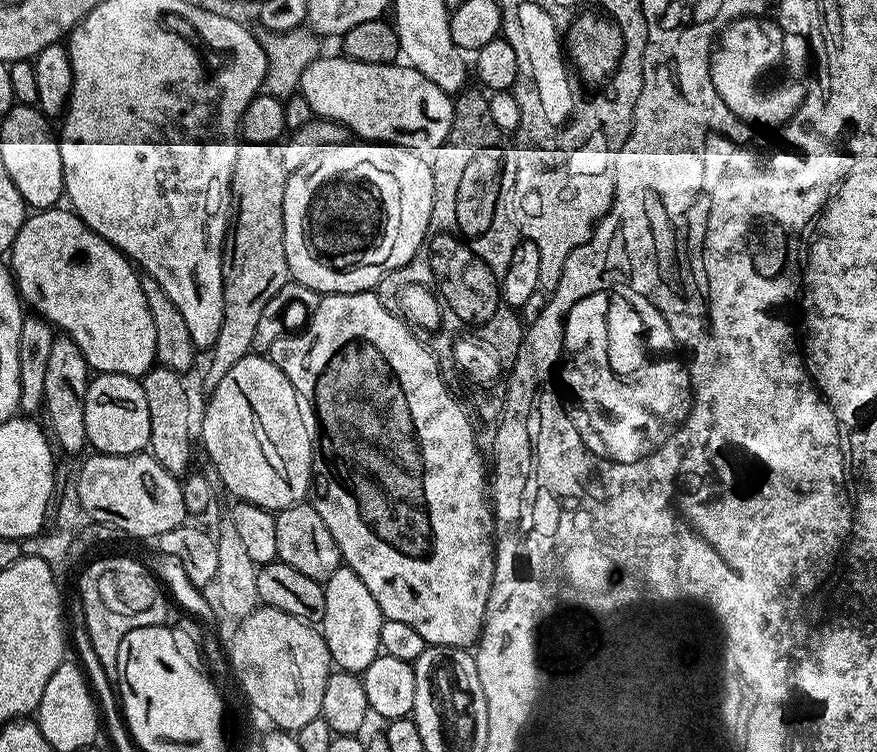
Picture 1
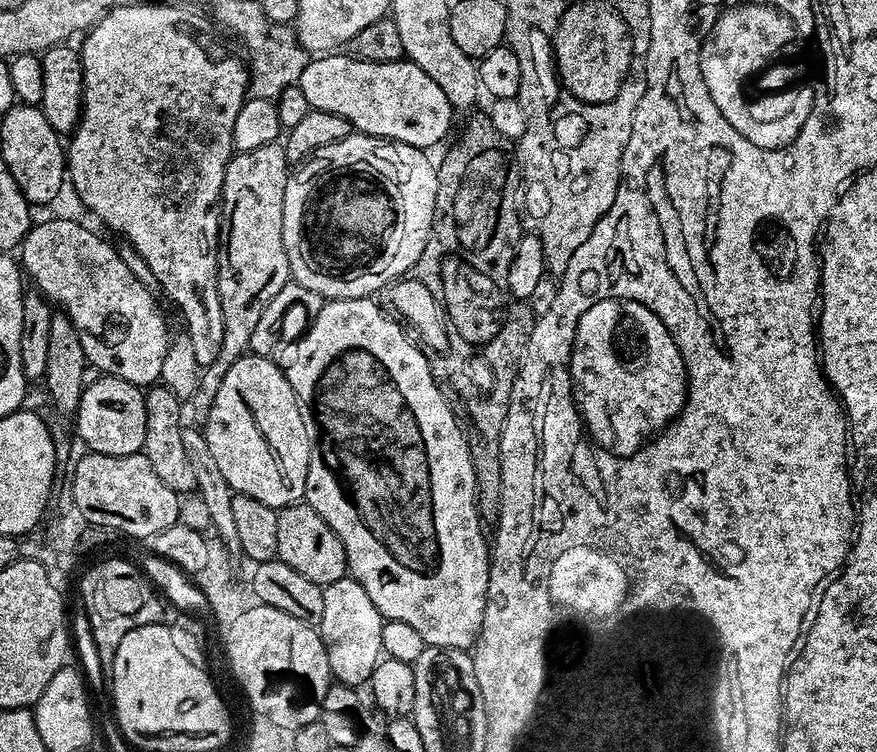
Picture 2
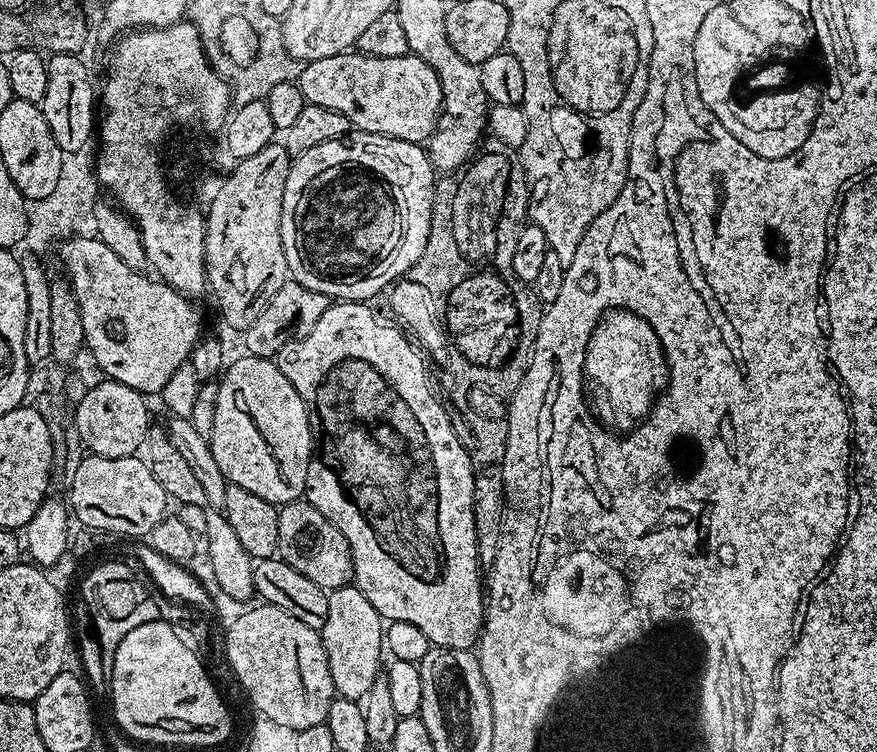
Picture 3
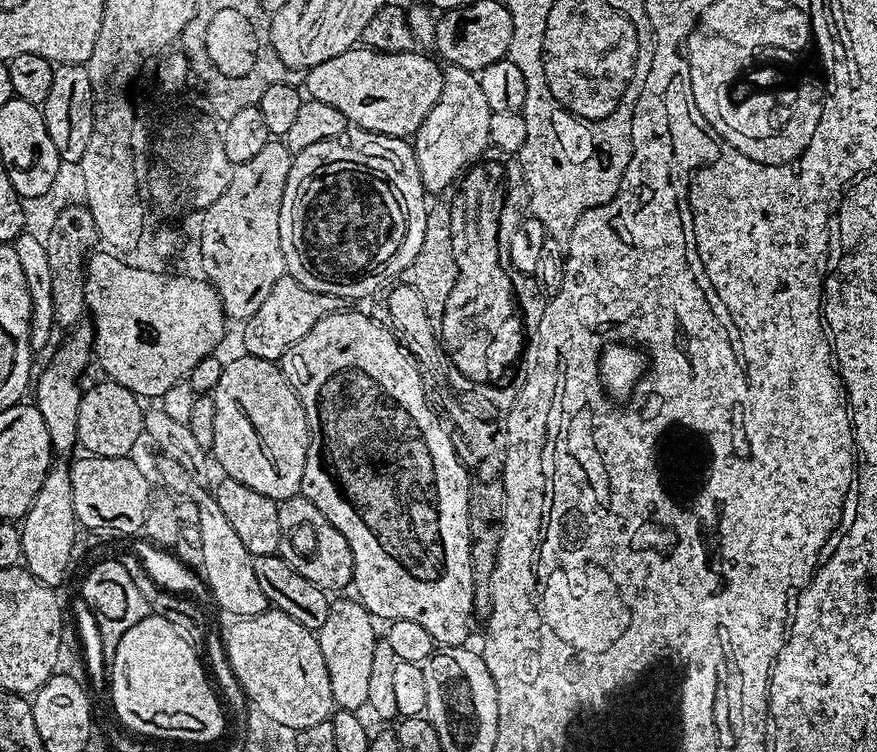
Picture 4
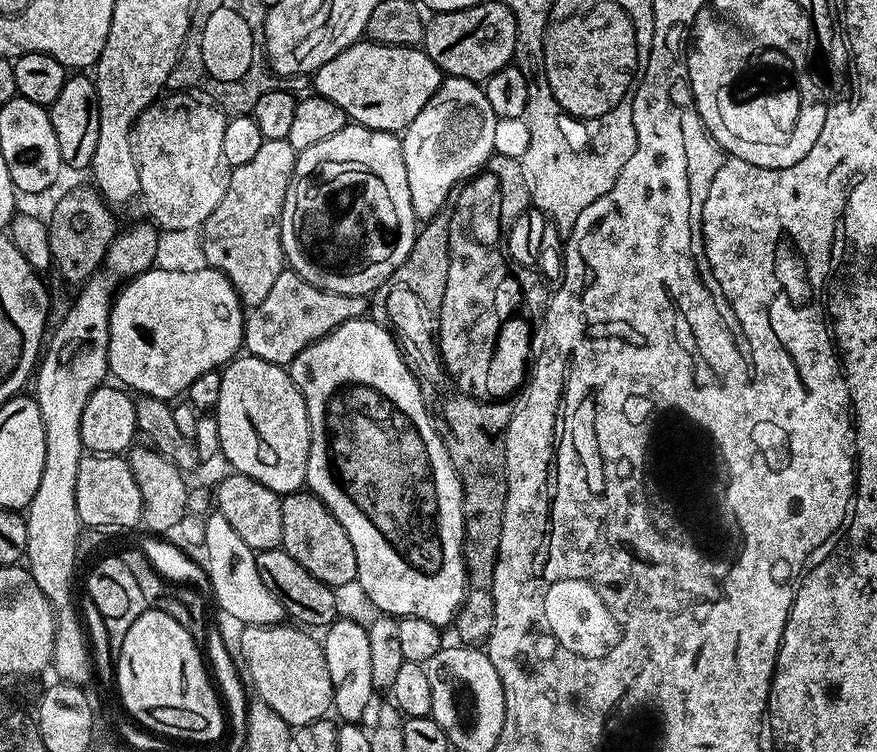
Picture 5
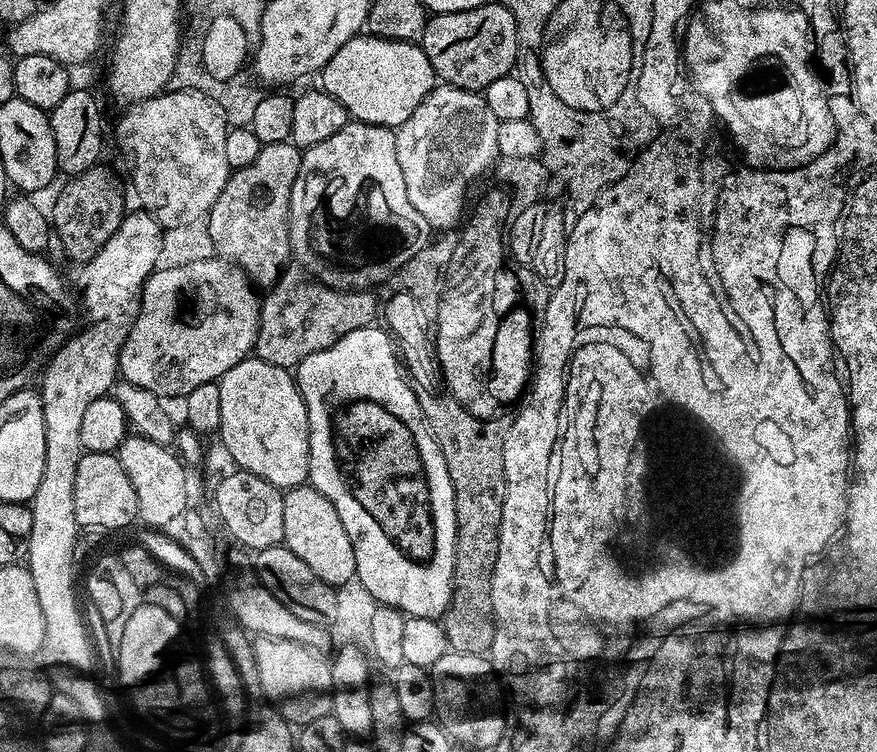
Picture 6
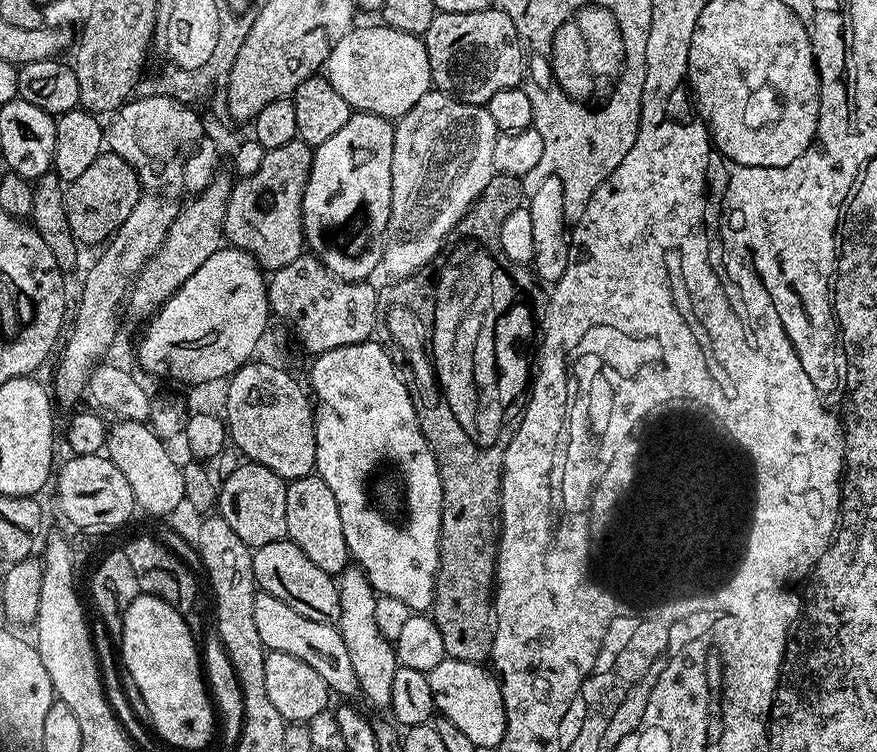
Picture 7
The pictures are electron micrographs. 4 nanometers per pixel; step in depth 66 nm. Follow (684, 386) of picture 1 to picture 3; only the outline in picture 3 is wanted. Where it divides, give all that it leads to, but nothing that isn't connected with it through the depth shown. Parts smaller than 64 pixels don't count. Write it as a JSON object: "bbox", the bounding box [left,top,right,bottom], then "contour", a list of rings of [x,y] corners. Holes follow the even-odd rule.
{"bbox":[584,310,668,424],"contour":[[[612,310],[601,316],[599,324],[588,340],[588,349],[584,352],[584,379],[586,387],[596,392],[596,404],[600,404],[600,416],[604,420],[612,420],[612,424],[632,424],[644,408],[648,408],[648,400],[652,400],[652,392],[664,384],[668,376],[668,359],[664,356],[664,348],[660,344],[658,334],[641,316],[623,310]]]}

